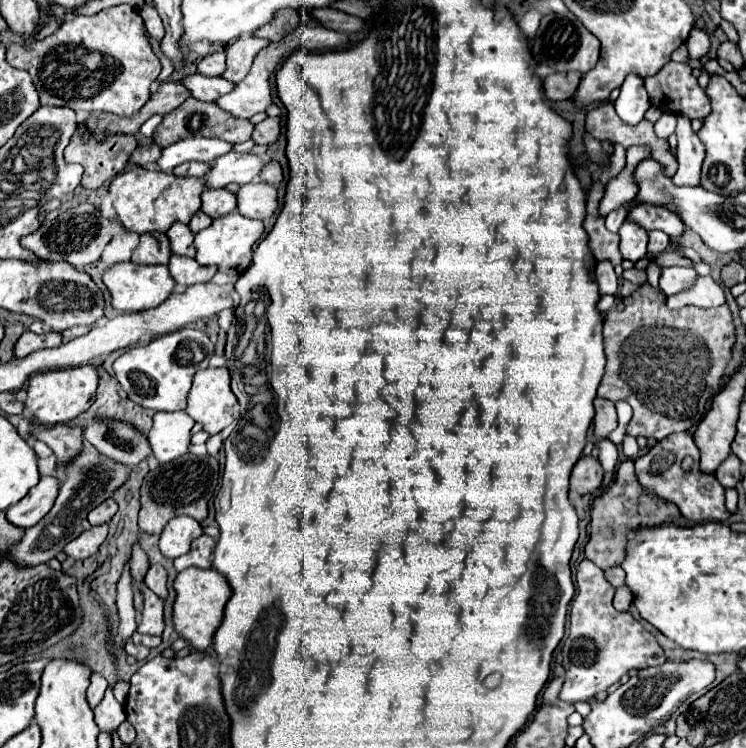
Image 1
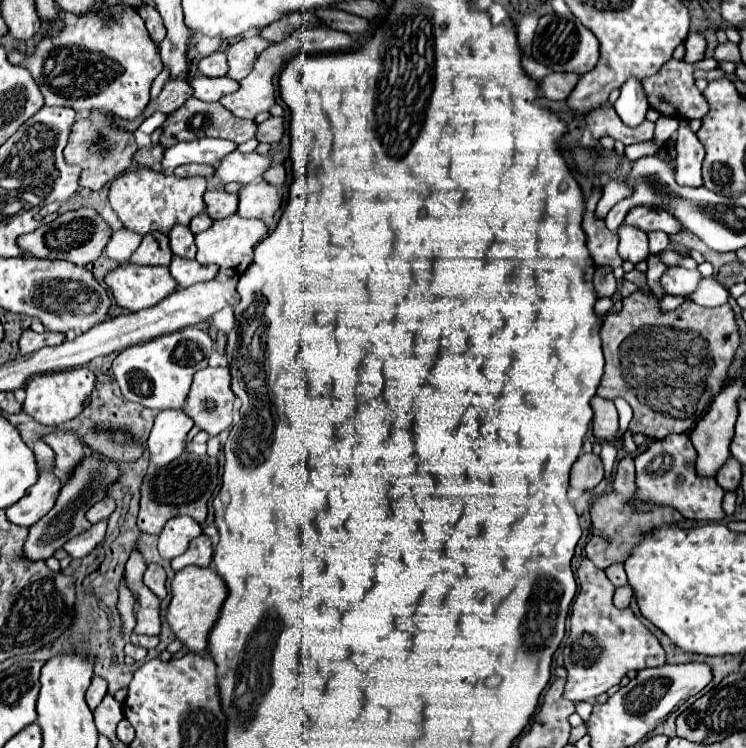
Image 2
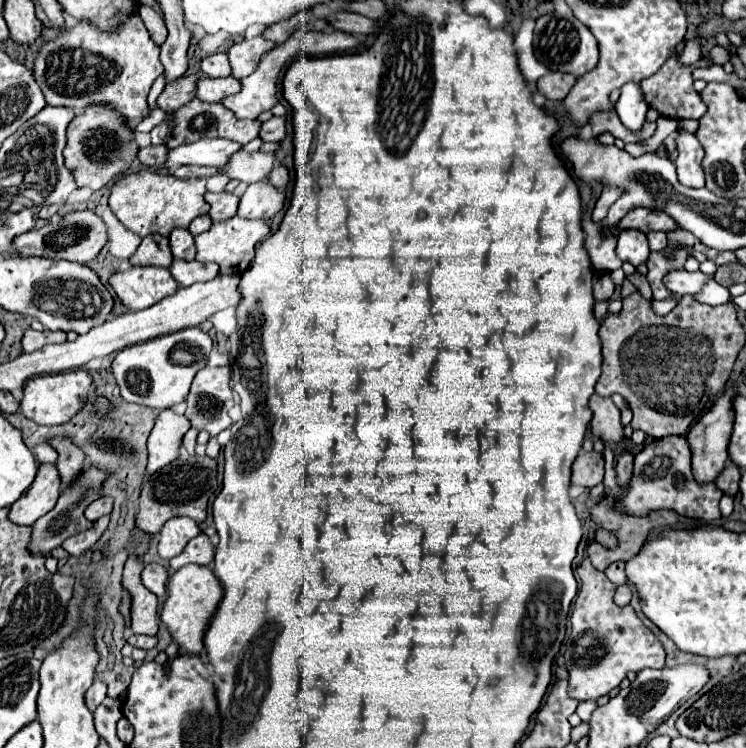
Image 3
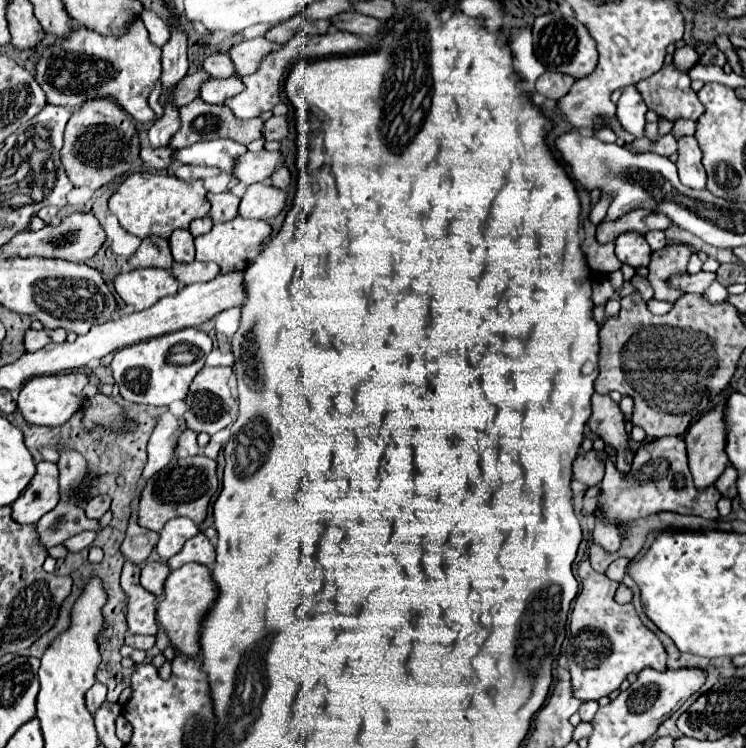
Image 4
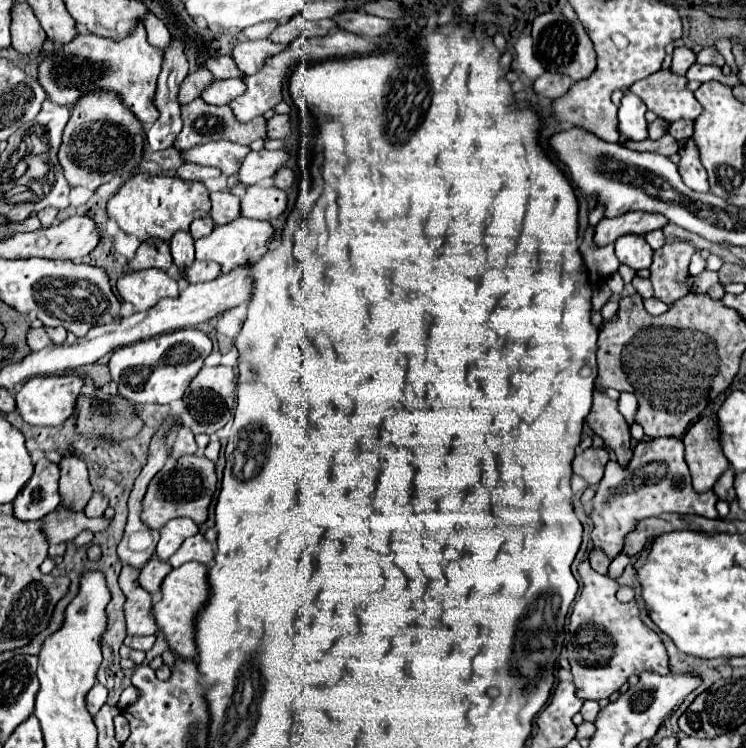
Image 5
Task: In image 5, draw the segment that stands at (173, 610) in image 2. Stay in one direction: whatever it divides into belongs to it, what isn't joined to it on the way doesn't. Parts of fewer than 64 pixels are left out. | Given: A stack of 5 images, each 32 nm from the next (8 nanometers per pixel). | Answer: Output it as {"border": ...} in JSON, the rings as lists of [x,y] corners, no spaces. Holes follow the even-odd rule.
{"border":[[[186,562],[186,564],[178,566],[178,568],[174,568],[162,582],[160,600],[156,600],[154,606],[152,606],[152,618],[156,620],[158,628],[164,632],[168,648],[178,658],[194,658],[196,656],[192,626],[194,626],[196,610],[200,610],[204,600],[208,598],[206,572],[208,572],[208,568],[204,564],[200,564],[200,562]]]}

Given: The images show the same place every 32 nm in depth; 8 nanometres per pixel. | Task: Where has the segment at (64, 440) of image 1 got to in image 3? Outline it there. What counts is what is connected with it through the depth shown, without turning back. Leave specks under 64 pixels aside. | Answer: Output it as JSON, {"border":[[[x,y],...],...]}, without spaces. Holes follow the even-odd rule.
{"border":[[[60,438],[52,440],[52,448],[56,448],[56,452],[58,452],[56,468],[60,472],[60,482],[62,482],[62,490],[64,490],[64,488],[68,488],[68,484],[72,480],[76,480],[80,470],[84,470],[86,458],[74,444],[68,444],[68,440],[60,440]]]}

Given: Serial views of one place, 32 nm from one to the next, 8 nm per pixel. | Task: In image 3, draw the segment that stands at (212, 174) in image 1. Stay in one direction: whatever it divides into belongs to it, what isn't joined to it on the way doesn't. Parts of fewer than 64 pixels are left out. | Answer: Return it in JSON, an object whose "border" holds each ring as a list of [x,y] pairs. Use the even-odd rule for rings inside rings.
{"border":[[[236,152],[224,168],[228,178],[236,178],[244,184],[266,180],[276,162],[274,152]]]}

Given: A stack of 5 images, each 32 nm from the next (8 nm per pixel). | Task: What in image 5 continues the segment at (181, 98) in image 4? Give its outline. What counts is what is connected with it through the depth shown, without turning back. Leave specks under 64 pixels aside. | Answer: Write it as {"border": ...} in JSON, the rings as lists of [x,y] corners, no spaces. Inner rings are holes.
{"border":[[[200,68],[200,70],[188,74],[186,80],[184,80],[182,86],[180,86],[180,94],[178,94],[180,104],[188,104],[188,102],[196,100],[198,96],[202,96],[202,90],[204,90],[208,84],[212,84],[214,80],[216,80],[216,78],[214,78],[212,72],[208,72],[206,68]]]}

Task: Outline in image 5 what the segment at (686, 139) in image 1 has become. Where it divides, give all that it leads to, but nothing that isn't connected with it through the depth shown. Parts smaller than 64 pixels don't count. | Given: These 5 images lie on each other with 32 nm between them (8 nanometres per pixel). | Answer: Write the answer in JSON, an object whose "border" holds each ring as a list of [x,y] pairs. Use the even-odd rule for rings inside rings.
{"border":[[[690,138],[680,142],[680,152],[678,154],[680,154],[678,170],[680,170],[680,176],[682,176],[684,184],[690,186],[694,192],[710,192],[706,170],[700,164],[698,150],[696,150],[696,146]]]}

